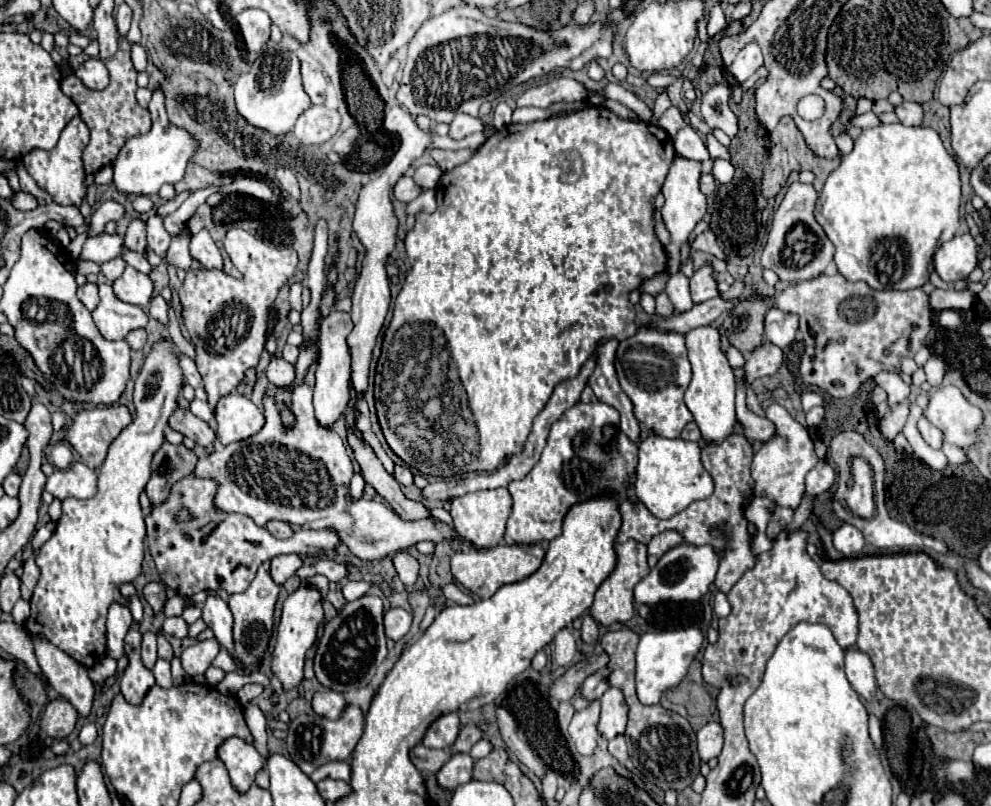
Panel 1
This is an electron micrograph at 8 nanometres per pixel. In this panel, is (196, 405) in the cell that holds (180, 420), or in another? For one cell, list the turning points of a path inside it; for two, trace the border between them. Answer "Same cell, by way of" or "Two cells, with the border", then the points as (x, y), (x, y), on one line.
Two cells, with the border (189, 409), (191, 410), (191, 413), (193, 413), (193, 415), (200, 417), (201, 419), (203, 419), (203, 421), (213, 423)

